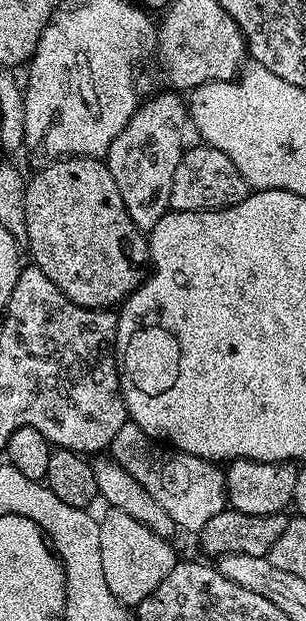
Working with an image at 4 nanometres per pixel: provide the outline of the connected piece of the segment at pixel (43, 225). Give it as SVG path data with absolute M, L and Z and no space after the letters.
M64 157L60 161L54 161L50 165L41 166L38 173L32 176L26 183L26 194L24 195L24 212L27 219L27 241L26 245L30 249L33 264L38 266L52 283L56 283L58 290L72 303L83 305L89 309L110 309L111 307L121 306L122 302L146 280L148 276L148 266L150 265L150 242L147 234L138 229L136 223L129 218L128 211L125 210L124 200L120 197L120 190L116 187L116 182L109 173L109 167L105 160L97 157Z

